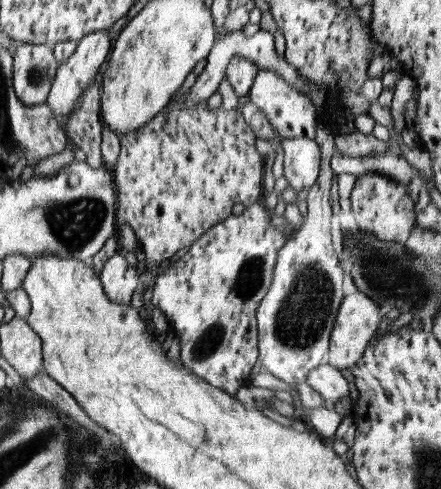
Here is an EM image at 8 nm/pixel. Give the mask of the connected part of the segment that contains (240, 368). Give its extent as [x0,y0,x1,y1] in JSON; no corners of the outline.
[148,200,287,397]

